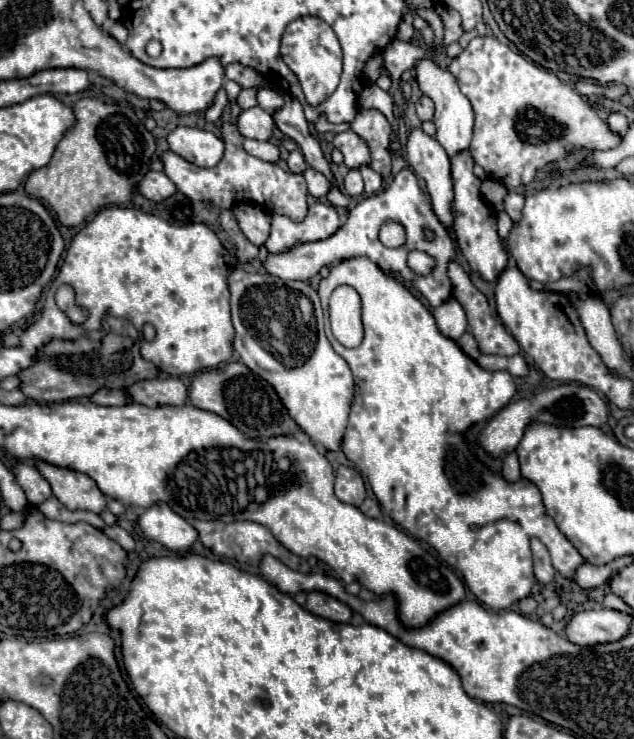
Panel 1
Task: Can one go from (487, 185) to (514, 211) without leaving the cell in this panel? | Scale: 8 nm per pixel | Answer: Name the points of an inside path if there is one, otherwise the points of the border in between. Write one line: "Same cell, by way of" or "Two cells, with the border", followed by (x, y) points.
Two cells, with the border (505, 211), (505, 208), (503, 207), (503, 201), (504, 198), (506, 198), (507, 193), (509, 193), (511, 189)

